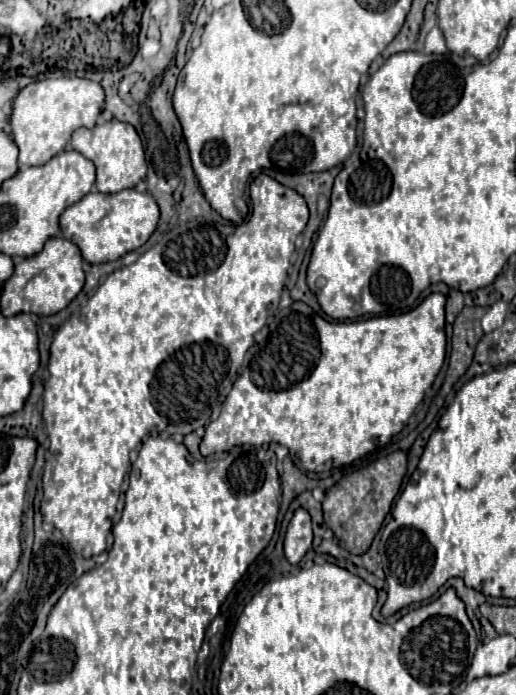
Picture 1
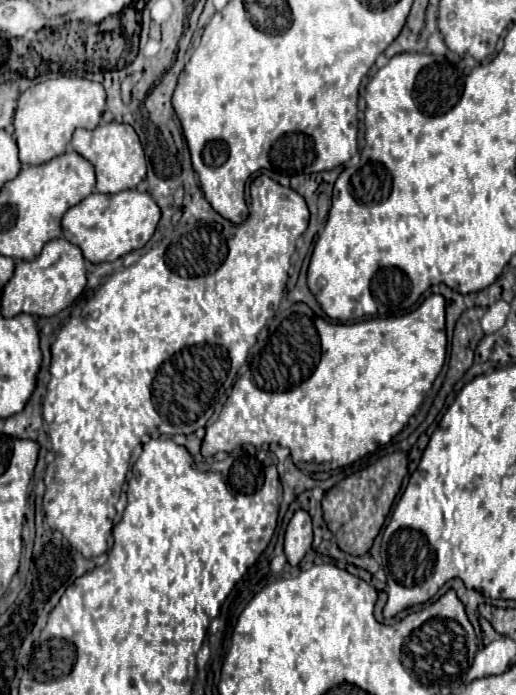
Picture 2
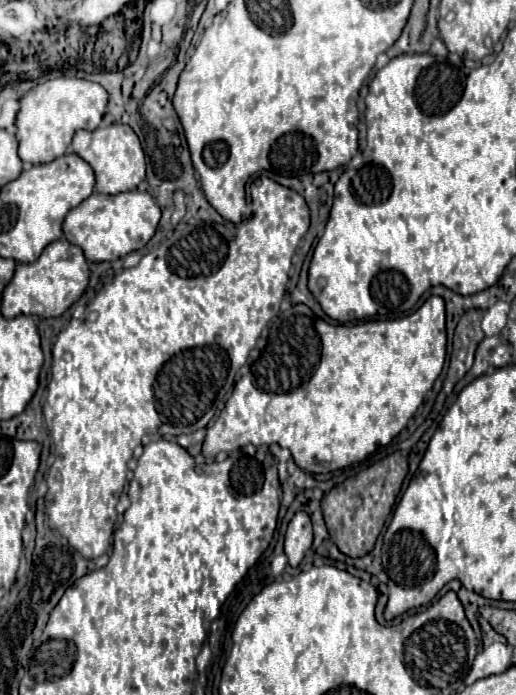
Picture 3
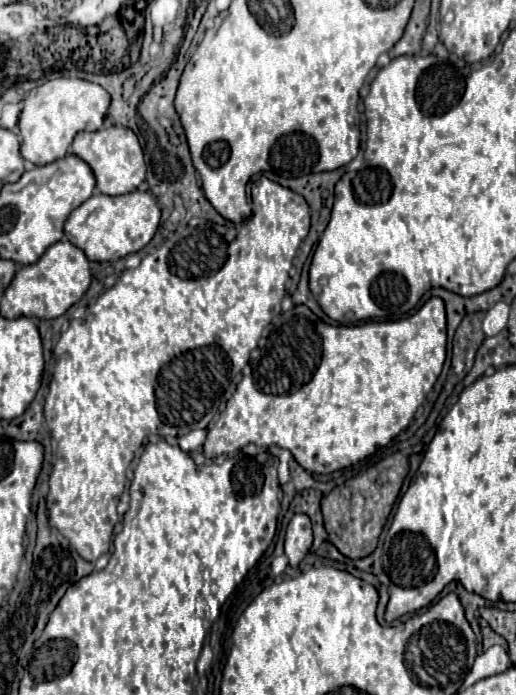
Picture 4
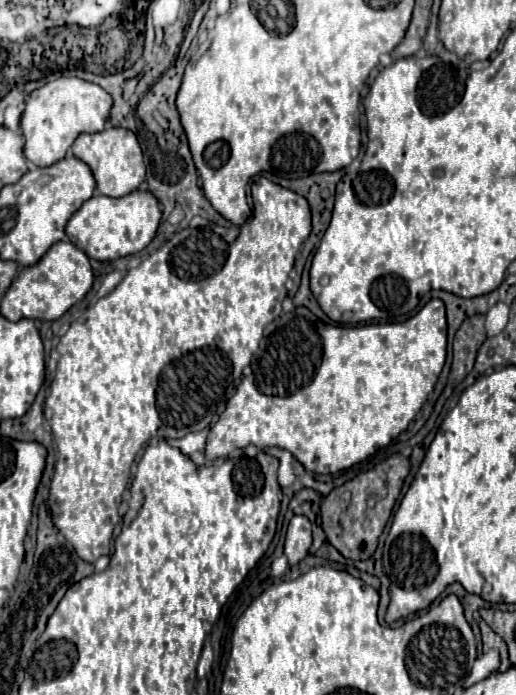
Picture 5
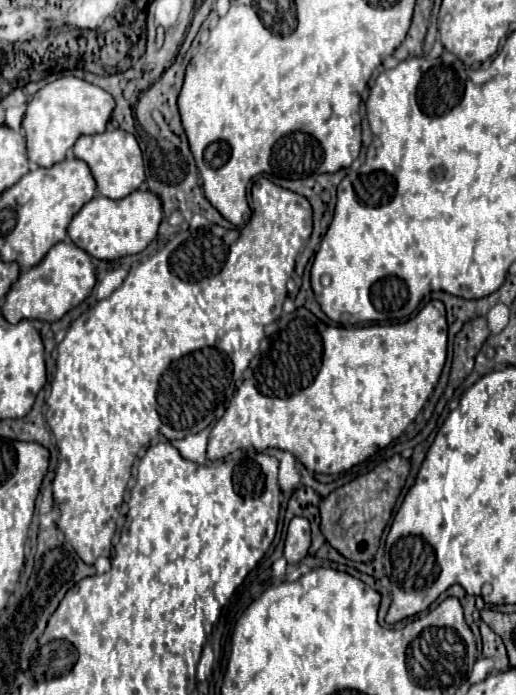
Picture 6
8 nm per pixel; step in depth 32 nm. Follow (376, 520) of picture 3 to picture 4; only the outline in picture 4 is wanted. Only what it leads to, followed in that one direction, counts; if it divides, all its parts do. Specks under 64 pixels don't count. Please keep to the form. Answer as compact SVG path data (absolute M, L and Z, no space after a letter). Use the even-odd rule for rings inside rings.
M396 452L380 460L366 472L350 478L342 486L336 486L328 496L322 498L322 516L324 516L324 528L328 532L328 540L346 558L358 560L374 552L378 544L378 536L384 530L384 524L400 494L406 474L408 474L408 458Z

